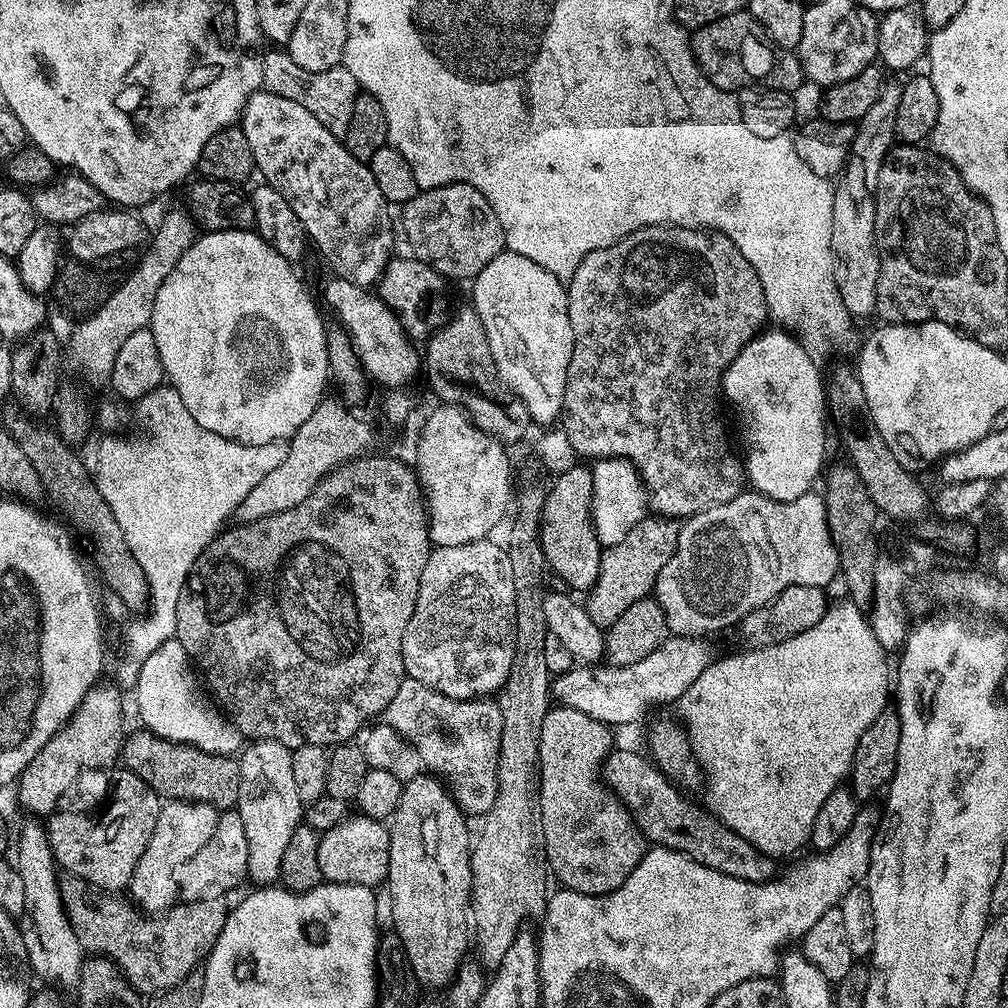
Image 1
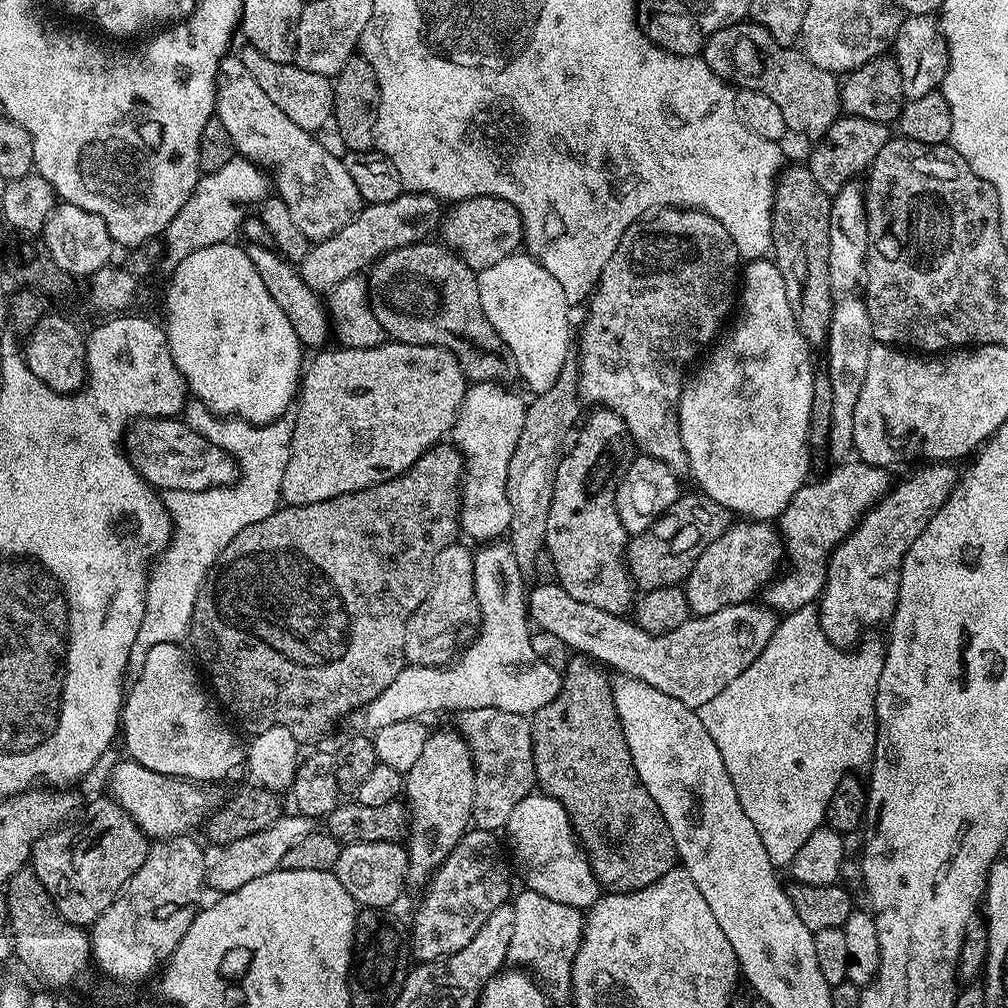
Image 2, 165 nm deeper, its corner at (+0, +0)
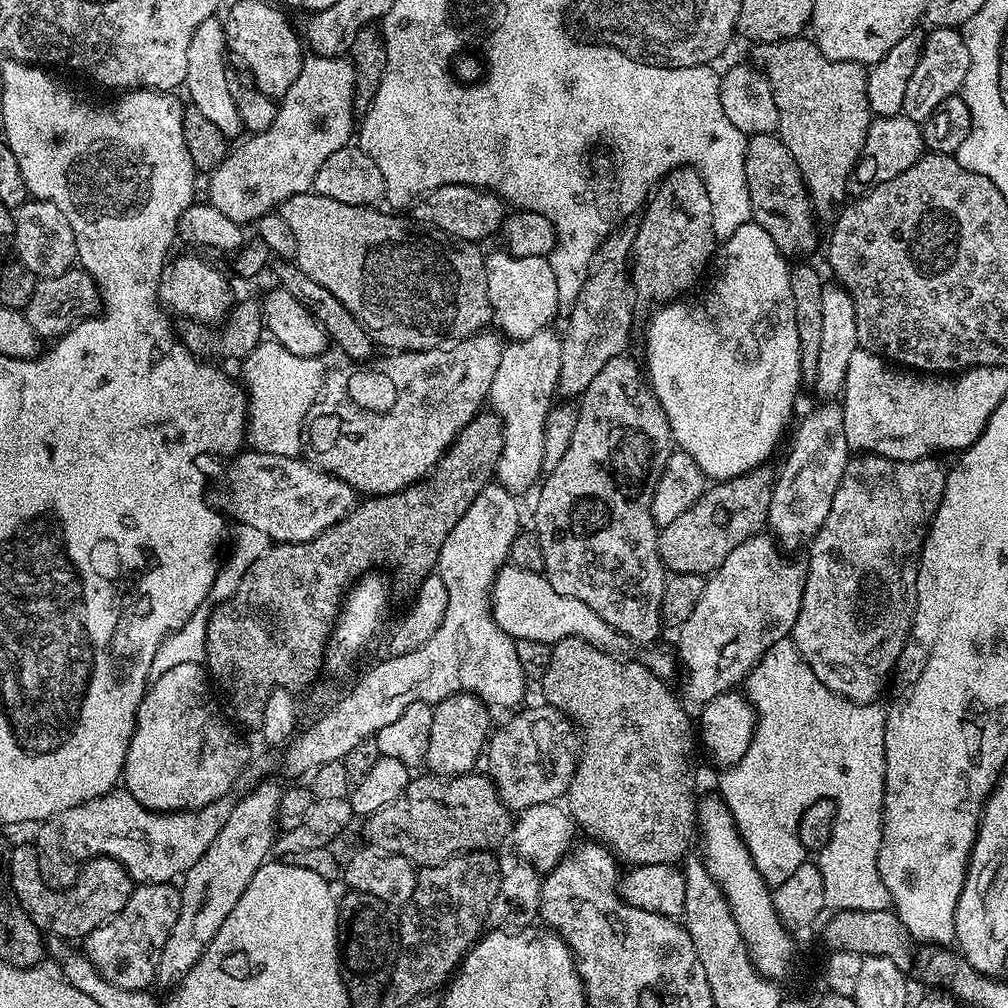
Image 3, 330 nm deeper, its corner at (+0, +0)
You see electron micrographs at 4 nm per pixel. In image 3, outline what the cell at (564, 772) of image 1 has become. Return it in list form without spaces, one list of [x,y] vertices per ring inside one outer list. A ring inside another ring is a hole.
[[[562,638],[557,644],[552,645],[550,654],[550,666],[546,670],[542,687],[544,687],[543,699],[553,708],[563,712],[573,725],[578,729],[578,759],[576,761],[576,773],[570,782],[566,793],[567,811],[575,821],[575,827],[585,832],[585,837],[591,838],[595,843],[604,845],[617,861],[624,860],[628,866],[654,866],[655,863],[679,865],[689,855],[688,847],[692,844],[692,832],[698,828],[698,795],[696,796],[696,780],[692,777],[692,755],[698,752],[698,736],[694,731],[694,720],[684,707],[683,703],[667,688],[665,681],[648,669],[647,664],[636,660],[619,660],[619,655],[605,652],[602,648],[596,648],[590,642],[582,638]]]

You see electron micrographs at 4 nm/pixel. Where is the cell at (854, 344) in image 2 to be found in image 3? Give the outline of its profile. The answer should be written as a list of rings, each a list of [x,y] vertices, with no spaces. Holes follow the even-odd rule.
[[[836,402],[821,404],[824,405],[814,409],[797,426],[792,445],[788,448],[788,457],[784,465],[778,468],[776,485],[772,488],[767,527],[785,549],[796,548],[799,544],[807,545],[822,522],[826,522],[826,514],[830,514],[830,502],[834,502],[834,490],[838,490],[838,482],[842,482],[842,470],[846,470],[850,459],[843,407]]]

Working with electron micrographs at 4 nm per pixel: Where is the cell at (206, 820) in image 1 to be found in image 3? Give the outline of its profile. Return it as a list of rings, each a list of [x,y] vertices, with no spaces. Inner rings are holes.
[[[171,883],[133,887],[120,913],[83,937],[83,955],[109,984],[131,992],[147,989],[148,983],[151,985],[155,981],[158,958],[162,954],[162,946],[166,946],[166,937],[170,935],[174,922],[178,922],[179,909],[180,890]]]

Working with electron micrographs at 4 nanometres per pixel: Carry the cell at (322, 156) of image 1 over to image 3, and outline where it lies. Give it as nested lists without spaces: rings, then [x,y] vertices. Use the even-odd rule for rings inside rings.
[[[213,18],[202,22],[198,30],[194,30],[194,38],[190,38],[190,50],[186,54],[186,78],[184,84],[188,88],[191,107],[202,110],[218,130],[229,138],[235,138],[242,132],[238,106],[233,89],[228,89],[228,72],[224,69],[224,56],[228,43],[224,37],[224,25],[219,19]]]

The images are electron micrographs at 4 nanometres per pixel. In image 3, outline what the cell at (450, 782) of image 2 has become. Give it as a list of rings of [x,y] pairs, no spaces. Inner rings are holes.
[[[459,692],[435,704],[430,722],[427,771],[439,777],[464,776],[471,773],[477,767],[475,764],[479,760],[481,763],[485,755],[486,745],[494,728],[491,714],[493,715],[489,705],[473,692]]]

